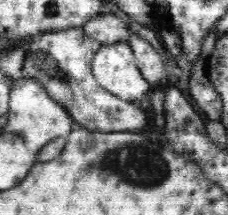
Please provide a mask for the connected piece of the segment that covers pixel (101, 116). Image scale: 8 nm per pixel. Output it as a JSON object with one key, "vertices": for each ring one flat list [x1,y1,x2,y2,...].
{"vertices":[[82,27,46,32,41,39,30,44,27,57,23,61,21,76,39,82,39,85,47,90,47,95,67,110,74,123,79,123,88,130,106,134,109,131,135,132,147,123,145,112,139,106,109,93,99,85,92,74,92,61,101,47]]}

